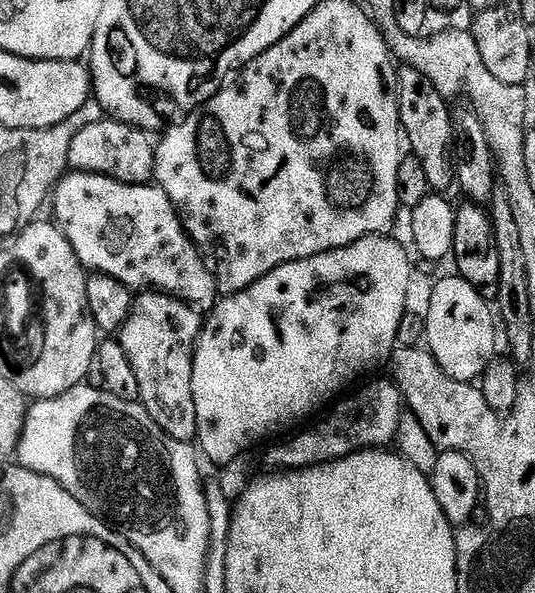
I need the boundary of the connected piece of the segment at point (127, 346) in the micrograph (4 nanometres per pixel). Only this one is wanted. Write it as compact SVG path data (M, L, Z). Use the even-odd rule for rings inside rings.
M145 291L134 300L130 315L119 330L119 340L122 349L126 353L131 367L134 369L135 379L138 380L139 405L145 408L146 415L154 421L152 424L166 438L172 439L174 442L185 441L188 437L190 440L191 437L193 396L189 386L189 367L191 364L191 350L201 332L203 324L203 317L200 317L193 309L196 308L192 304L176 297L170 297L168 293Z

